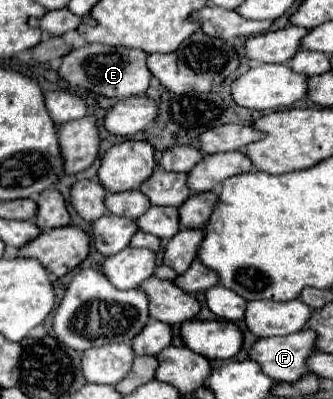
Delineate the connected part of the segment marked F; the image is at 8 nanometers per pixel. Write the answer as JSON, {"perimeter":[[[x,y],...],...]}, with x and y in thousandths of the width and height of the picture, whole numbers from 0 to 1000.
{"perimeter":[[[904,825],[880,840],[772,850],[748,880],[748,900],[766,905],[796,940],[850,960],[886,960],[922,935],[922,895],[940,885],[946,830]]]}

